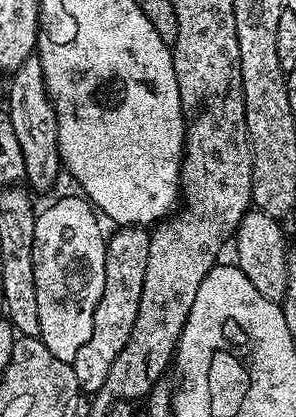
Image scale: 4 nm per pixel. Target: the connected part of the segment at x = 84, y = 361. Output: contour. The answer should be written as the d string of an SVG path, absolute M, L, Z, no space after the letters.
M119 226L115 233L106 237L107 253L105 254L105 290L101 290L101 302L97 302L97 310L93 310L93 334L89 334L89 342L77 350L77 358L71 365L77 374L77 382L84 393L94 394L101 390L113 361L117 354L125 350L125 342L129 342L129 334L133 334L133 322L137 322L137 306L141 306L141 286L145 286L145 262L149 262L149 242L151 232L143 226Z

